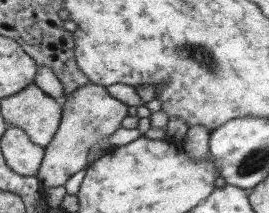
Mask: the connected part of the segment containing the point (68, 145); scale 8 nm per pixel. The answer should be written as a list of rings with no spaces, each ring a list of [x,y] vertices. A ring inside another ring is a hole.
[[[91,82],[76,88],[66,99],[61,98],[60,101],[58,129],[44,148],[42,161],[36,172],[43,189],[61,186],[69,176],[85,169],[90,148],[113,134],[127,116],[126,104],[109,96],[106,87]]]

